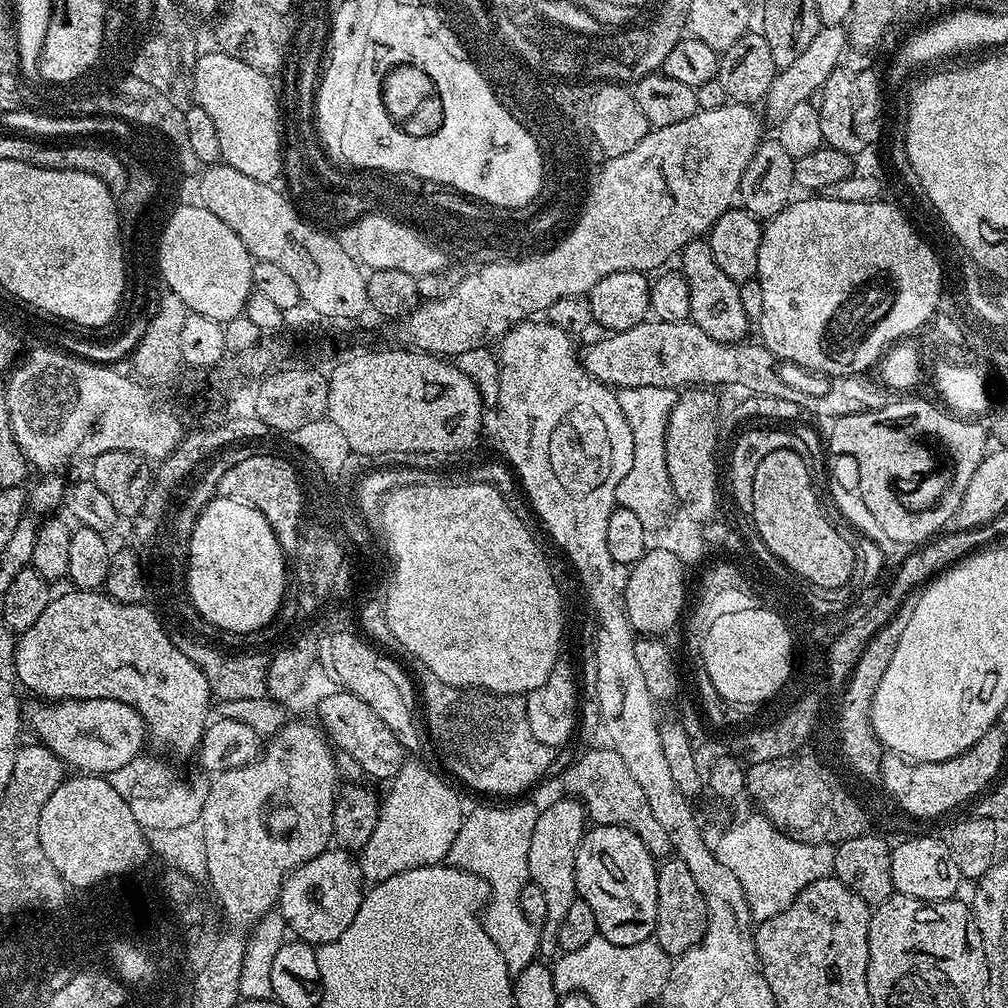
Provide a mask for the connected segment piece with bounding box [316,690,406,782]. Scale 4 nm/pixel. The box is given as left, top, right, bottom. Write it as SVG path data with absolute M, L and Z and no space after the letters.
M343 690L332 691L334 692L329 696L321 698L320 705L316 708L317 714L320 715L318 724L324 735L339 751L341 748L366 775L373 776L376 780L391 781L405 761L404 747L399 744L390 727L386 726L361 698Z

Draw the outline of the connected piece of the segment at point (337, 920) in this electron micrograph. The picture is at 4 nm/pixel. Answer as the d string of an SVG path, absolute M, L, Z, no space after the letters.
M326 850L284 877L278 911L284 916L287 927L307 944L319 946L334 942L334 938L354 922L354 914L358 914L362 899L360 884L362 877L353 857L343 850Z

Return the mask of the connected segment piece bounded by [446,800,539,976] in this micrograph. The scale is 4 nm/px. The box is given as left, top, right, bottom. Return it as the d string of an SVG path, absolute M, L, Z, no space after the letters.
M522 801L504 802L502 806L478 806L474 814L465 815L446 857L452 867L480 876L489 884L493 904L483 911L482 923L491 942L507 962L509 973L514 976L535 961L539 933L517 906L522 886L529 883L527 854L539 814L537 806Z

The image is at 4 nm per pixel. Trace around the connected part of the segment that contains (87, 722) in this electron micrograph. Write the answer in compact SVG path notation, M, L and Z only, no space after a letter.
M84 699L84 700L63 700L55 702L34 702L36 704L32 705L29 710L27 707L26 718L28 718L32 724L33 730L38 734L37 739L47 745L51 752L58 757L61 761L65 763L67 767L71 769L80 771L81 773L87 775L103 775L106 776L118 768L122 768L125 764L130 763L139 757L139 754L143 744L146 744L147 728L144 727L144 720L141 715L138 714L135 707L128 703L118 702L116 699Z

